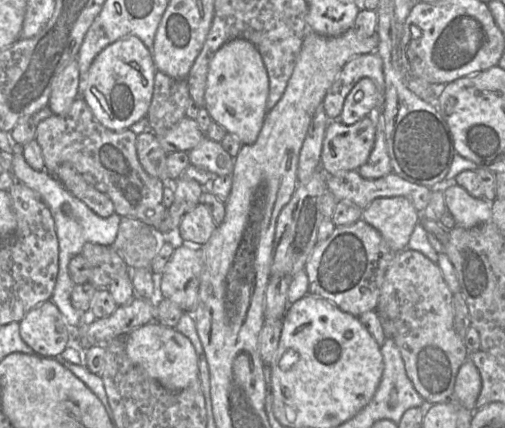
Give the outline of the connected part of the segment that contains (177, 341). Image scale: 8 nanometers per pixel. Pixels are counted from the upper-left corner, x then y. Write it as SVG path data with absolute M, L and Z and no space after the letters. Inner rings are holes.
M151 322L131 331L125 338L129 359L148 376L171 392L185 389L199 375L198 355L191 341L175 327Z

